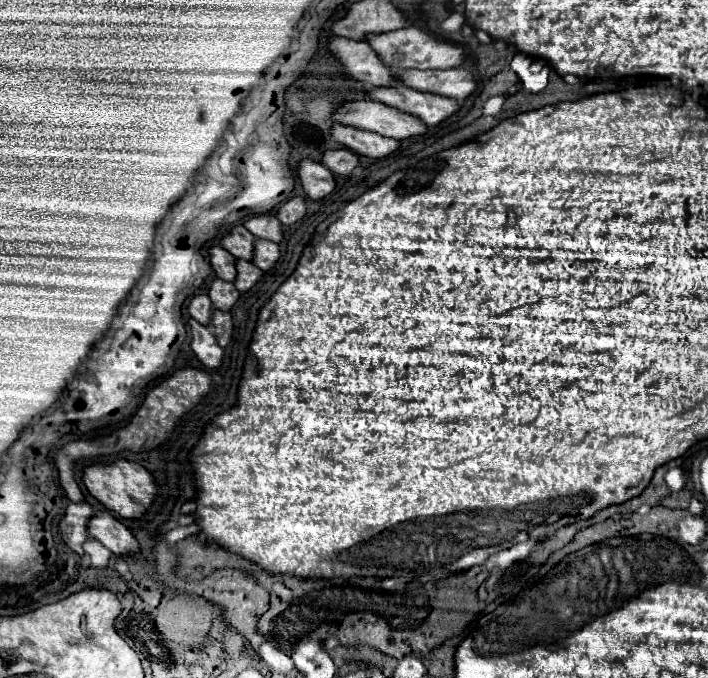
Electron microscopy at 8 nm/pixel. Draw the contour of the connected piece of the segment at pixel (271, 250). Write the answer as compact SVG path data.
M257 240L255 242L255 258L253 258L253 264L257 268L261 268L263 272L269 272L275 262L281 258L281 252L279 252L279 246L269 242L269 240Z

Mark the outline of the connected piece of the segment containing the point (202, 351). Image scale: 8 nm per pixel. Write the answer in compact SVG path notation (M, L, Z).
M189 320L189 326L191 326L191 334L193 334L191 348L197 354L197 358L201 360L201 364L205 368L221 368L223 366L223 350L217 344L211 330L199 326L195 320Z

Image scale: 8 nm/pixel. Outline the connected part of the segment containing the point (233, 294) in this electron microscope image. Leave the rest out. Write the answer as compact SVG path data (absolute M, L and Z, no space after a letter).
M215 280L211 284L209 298L213 302L213 308L217 308L221 312L229 312L233 308L233 304L239 300L239 292L237 292L235 284L227 284L223 280Z

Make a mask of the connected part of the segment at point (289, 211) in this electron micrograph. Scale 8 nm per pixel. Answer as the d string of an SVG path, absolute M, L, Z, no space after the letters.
M291 198L289 202L281 204L279 212L277 212L277 218L283 226L291 226L297 220L301 220L303 216L305 216L305 200L301 200L301 198Z

